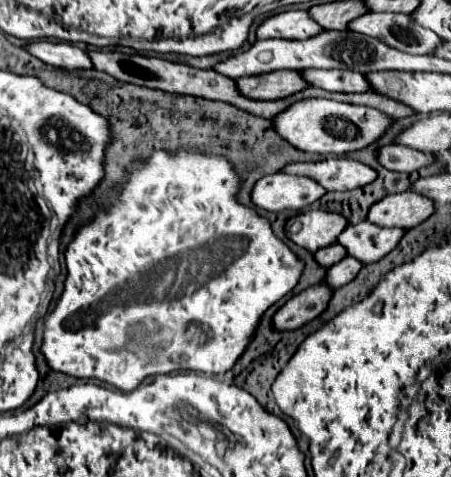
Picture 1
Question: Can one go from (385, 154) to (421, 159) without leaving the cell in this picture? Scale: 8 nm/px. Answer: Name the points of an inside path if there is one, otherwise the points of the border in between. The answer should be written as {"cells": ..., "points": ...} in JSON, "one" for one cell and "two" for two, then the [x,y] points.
{"cells":"one","points":[[396,151]]}

